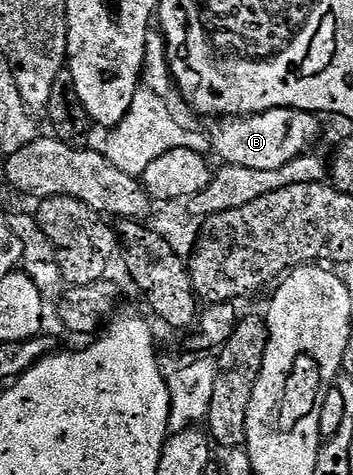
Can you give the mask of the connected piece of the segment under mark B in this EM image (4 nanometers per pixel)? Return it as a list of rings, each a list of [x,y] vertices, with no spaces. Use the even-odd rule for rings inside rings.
[[[279,108],[257,116],[220,118],[210,129],[212,152],[220,155],[225,165],[236,164],[250,170],[278,170],[311,149],[308,147],[320,136],[320,120],[317,113],[297,108]]]

